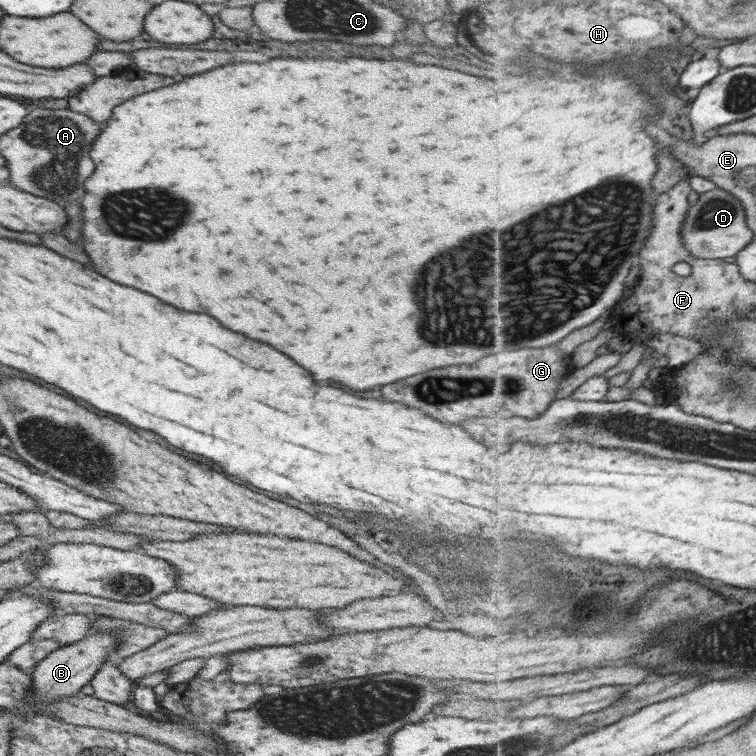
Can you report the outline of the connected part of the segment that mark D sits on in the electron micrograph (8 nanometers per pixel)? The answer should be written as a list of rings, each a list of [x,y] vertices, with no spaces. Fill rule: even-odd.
[[[720,186],[717,190],[701,194],[697,201],[691,204],[681,236],[691,254],[701,259],[736,257],[755,240],[752,228],[748,224],[744,204]]]

